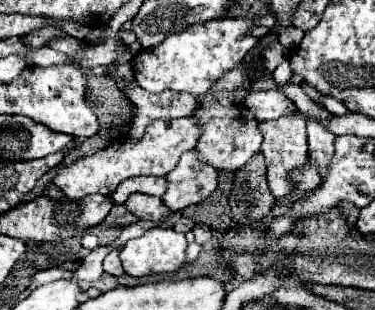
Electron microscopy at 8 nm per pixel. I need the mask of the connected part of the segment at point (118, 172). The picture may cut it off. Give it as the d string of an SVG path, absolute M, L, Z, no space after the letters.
M178 118L178 120L154 120L150 126L146 126L144 136L140 140L128 140L118 138L116 142L110 142L104 150L98 150L96 154L76 160L68 166L62 166L52 180L68 198L82 200L88 194L102 194L112 196L116 186L132 176L166 176L174 166L178 164L178 158L192 150L198 142L198 126L194 126L192 118Z

